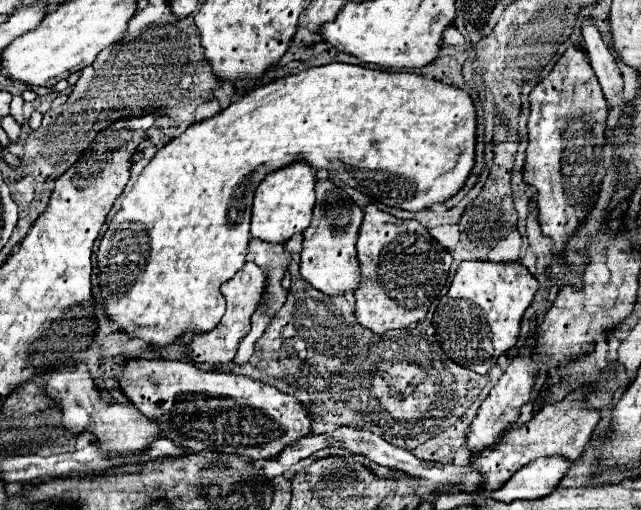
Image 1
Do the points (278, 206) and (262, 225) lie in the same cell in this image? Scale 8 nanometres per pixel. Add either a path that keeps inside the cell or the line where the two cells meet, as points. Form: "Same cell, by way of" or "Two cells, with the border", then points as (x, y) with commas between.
Same cell, by way of (277, 222)

